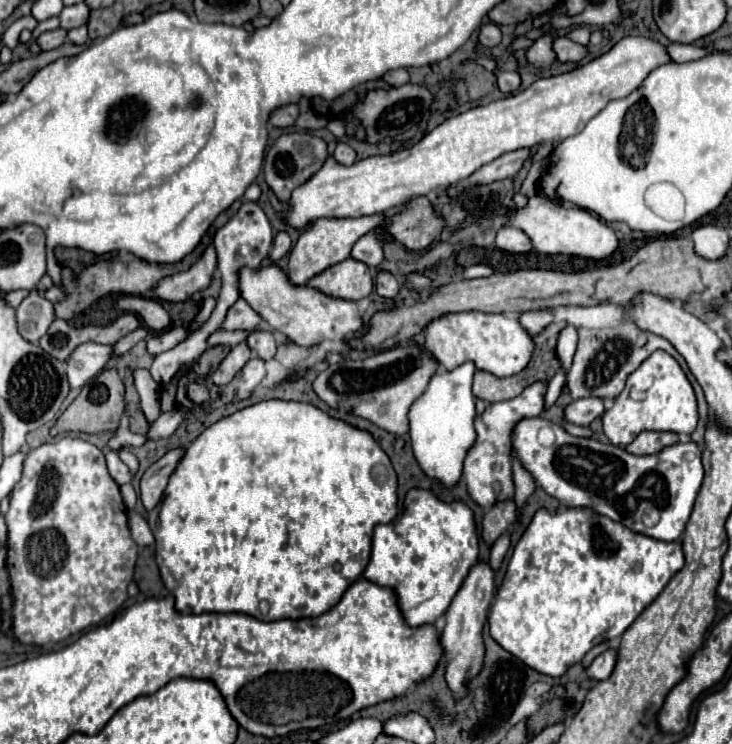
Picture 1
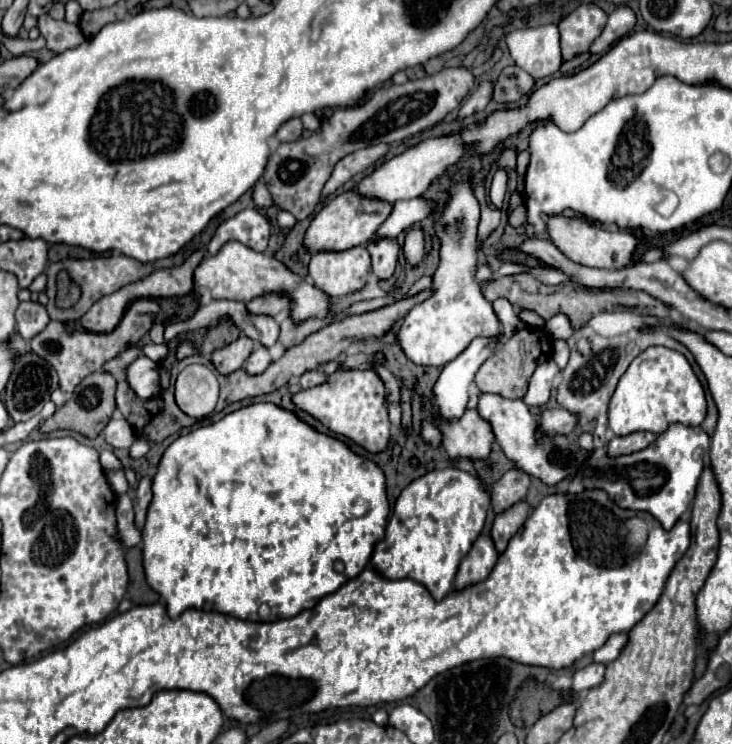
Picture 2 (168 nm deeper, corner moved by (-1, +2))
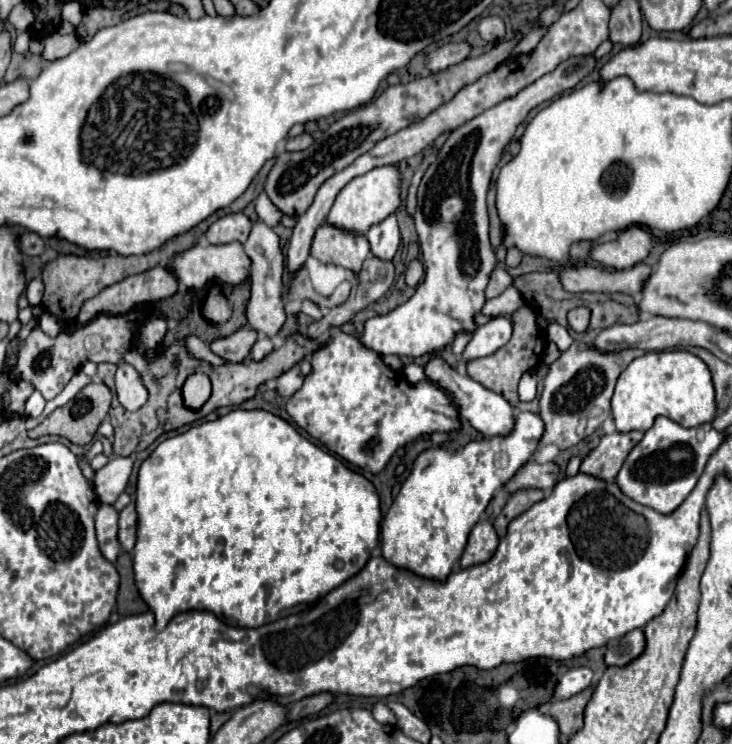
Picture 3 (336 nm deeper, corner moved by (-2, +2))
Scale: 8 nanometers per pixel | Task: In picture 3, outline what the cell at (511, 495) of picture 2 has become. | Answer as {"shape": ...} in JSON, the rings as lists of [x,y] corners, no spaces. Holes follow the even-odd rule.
{"shape":[[[528,461],[506,485],[506,489],[510,493],[518,491],[518,489],[542,489],[542,491],[550,491],[556,483],[558,483],[558,475],[560,475],[560,467],[556,463],[536,463],[536,461]],[[552,473],[554,473],[554,481],[552,481]]]}

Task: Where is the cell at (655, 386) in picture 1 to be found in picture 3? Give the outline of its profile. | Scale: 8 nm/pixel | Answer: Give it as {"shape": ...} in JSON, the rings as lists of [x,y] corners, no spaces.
{"shape":[[[654,351],[636,357],[618,377],[612,413],[616,429],[626,431],[648,431],[658,415],[664,415],[682,427],[698,427],[710,423],[716,417],[714,385],[708,365],[692,355],[690,351]]]}

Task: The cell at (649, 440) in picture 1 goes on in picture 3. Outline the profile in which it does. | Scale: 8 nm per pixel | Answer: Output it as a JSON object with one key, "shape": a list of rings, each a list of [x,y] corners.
{"shape":[[[630,431],[630,433],[612,433],[604,435],[596,449],[590,451],[590,455],[582,461],[580,473],[594,475],[600,479],[614,479],[628,457],[628,451],[642,439],[642,431]]]}

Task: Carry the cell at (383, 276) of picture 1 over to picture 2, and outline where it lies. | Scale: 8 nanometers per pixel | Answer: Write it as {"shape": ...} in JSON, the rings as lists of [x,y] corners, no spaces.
{"shape":[[[379,239],[377,243],[369,245],[371,269],[377,279],[385,281],[395,273],[397,253],[399,253],[399,245],[395,239]]]}

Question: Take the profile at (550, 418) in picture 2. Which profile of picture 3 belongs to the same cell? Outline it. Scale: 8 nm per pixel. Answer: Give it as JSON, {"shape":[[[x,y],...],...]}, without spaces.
{"shape":[[[518,413],[512,431],[504,437],[470,441],[454,451],[444,447],[422,451],[382,521],[384,559],[422,577],[444,581],[460,559],[470,529],[482,517],[496,489],[506,485],[530,459],[542,433],[544,423],[540,423],[536,413]]]}

